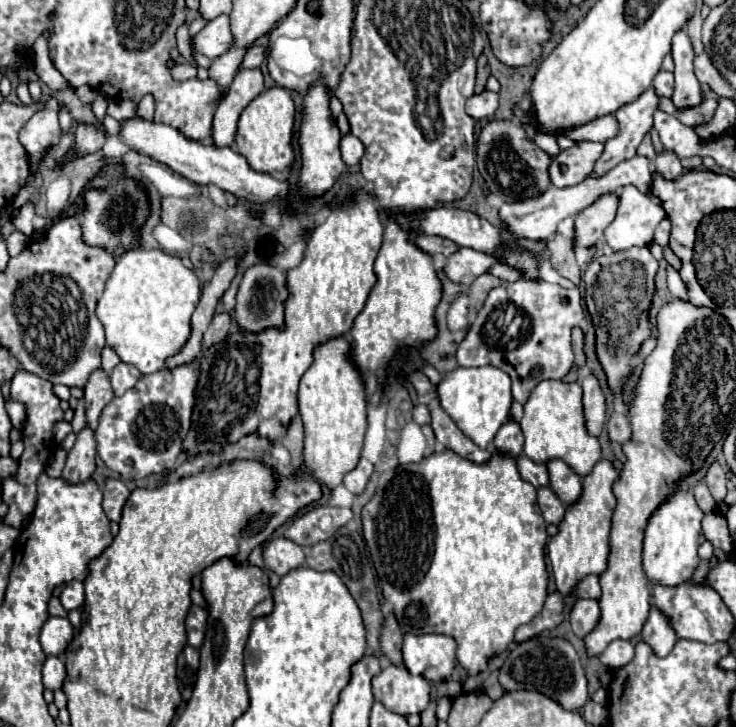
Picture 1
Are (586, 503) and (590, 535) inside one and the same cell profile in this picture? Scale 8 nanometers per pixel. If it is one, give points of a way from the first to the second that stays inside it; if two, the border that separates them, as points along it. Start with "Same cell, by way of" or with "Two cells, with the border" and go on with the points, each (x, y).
Same cell, by way of (587, 535)

